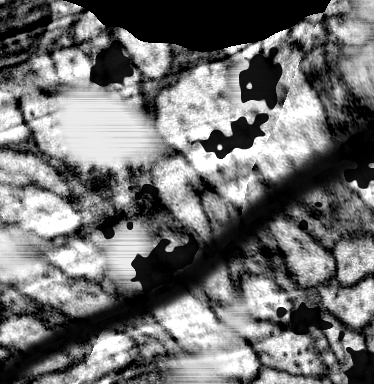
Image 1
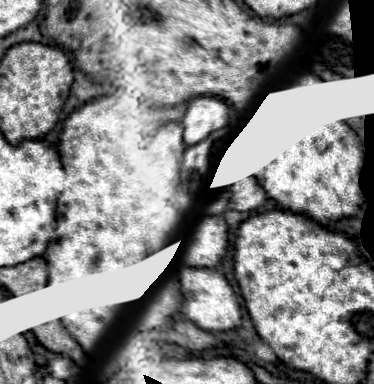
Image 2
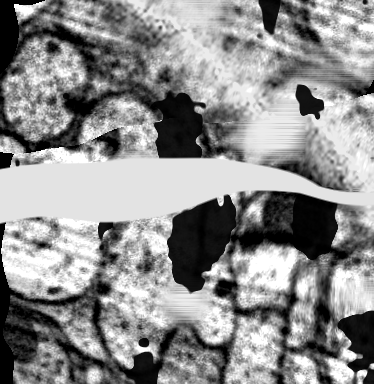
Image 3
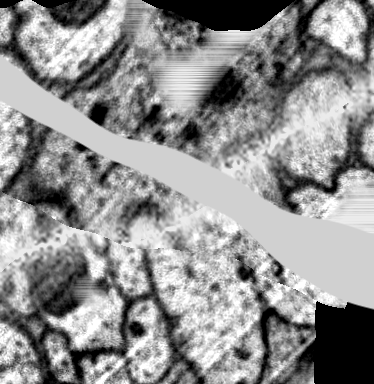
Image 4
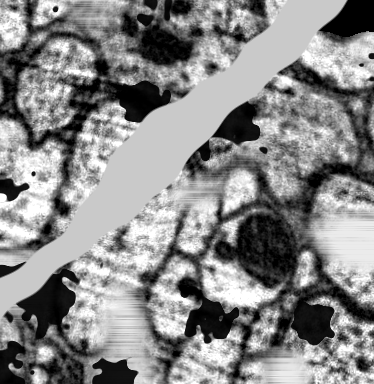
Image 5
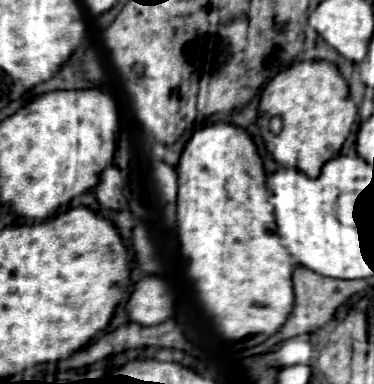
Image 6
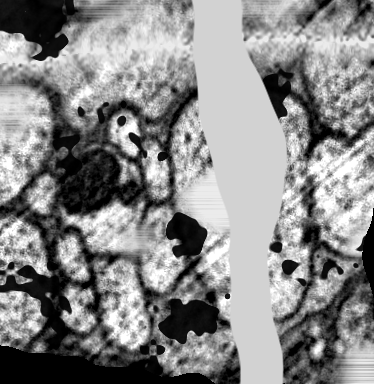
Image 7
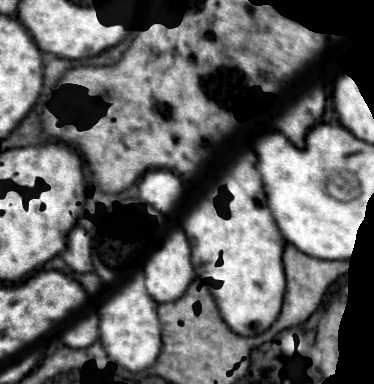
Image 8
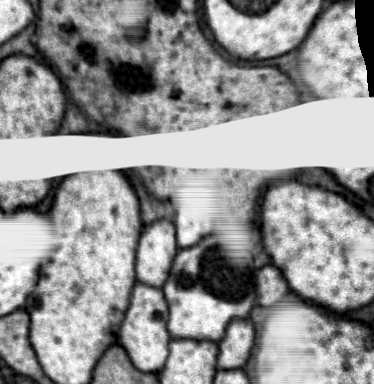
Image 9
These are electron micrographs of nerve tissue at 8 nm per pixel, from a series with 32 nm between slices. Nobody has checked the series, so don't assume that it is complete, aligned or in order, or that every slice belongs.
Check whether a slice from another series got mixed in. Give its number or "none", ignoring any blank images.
1

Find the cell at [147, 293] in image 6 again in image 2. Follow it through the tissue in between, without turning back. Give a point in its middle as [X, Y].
[215, 306]

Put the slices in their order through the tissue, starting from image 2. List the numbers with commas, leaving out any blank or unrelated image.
2, 7, 9, 3, 5, 8, 4, 6

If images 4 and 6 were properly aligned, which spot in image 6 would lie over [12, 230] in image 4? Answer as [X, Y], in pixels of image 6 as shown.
[93, 125]

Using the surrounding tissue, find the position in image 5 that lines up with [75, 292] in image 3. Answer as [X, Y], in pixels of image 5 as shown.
[22, 241]

